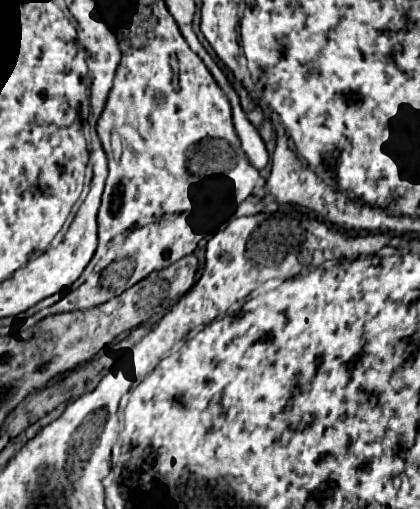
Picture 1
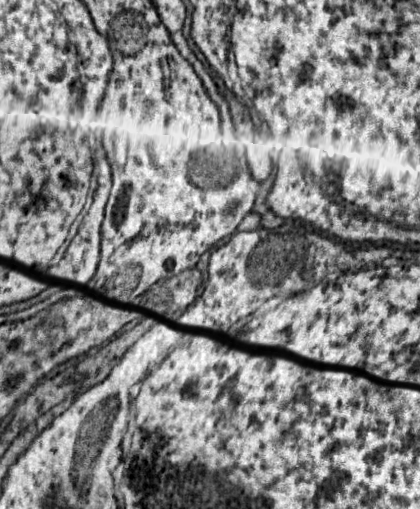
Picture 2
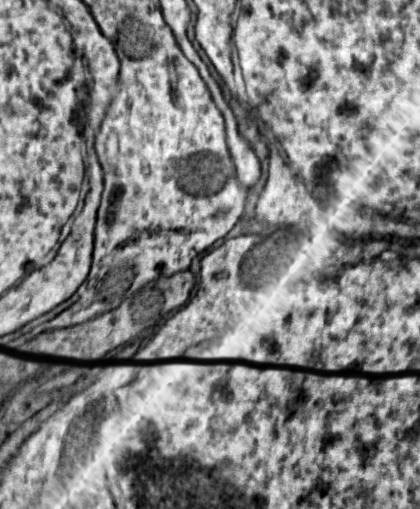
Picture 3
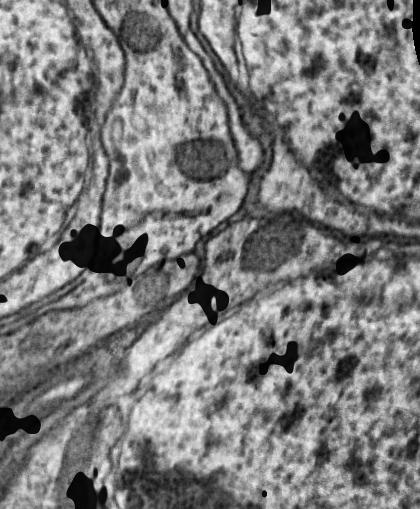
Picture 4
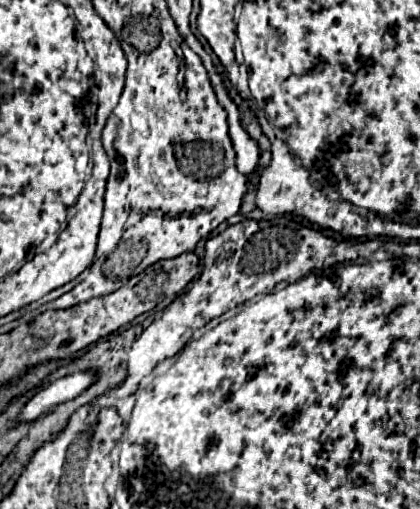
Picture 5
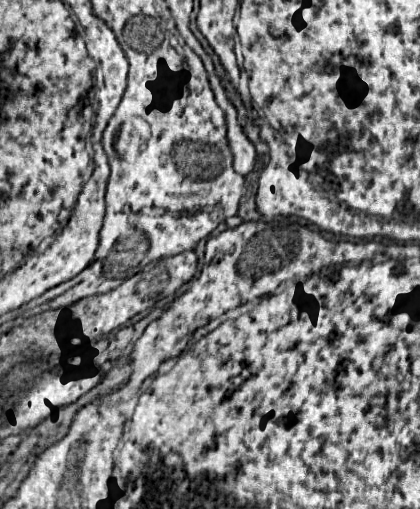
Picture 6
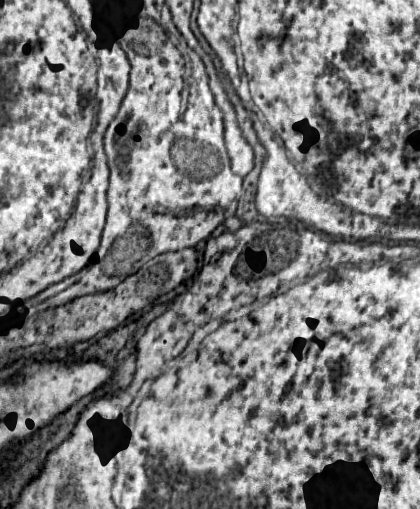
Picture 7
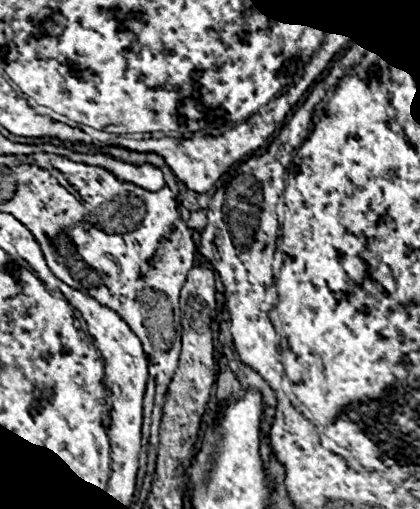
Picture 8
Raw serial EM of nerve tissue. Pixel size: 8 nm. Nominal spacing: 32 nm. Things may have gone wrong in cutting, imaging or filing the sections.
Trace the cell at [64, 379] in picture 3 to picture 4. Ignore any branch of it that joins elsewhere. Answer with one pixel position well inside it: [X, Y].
[69, 388]

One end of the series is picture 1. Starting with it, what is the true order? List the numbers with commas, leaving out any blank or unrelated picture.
1, 2, 3, 4, 5, 6, 7, 8

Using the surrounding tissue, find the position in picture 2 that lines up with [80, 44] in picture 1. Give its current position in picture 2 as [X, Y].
[71, 49]

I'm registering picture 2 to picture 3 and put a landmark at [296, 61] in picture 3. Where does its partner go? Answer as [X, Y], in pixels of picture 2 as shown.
[291, 56]

